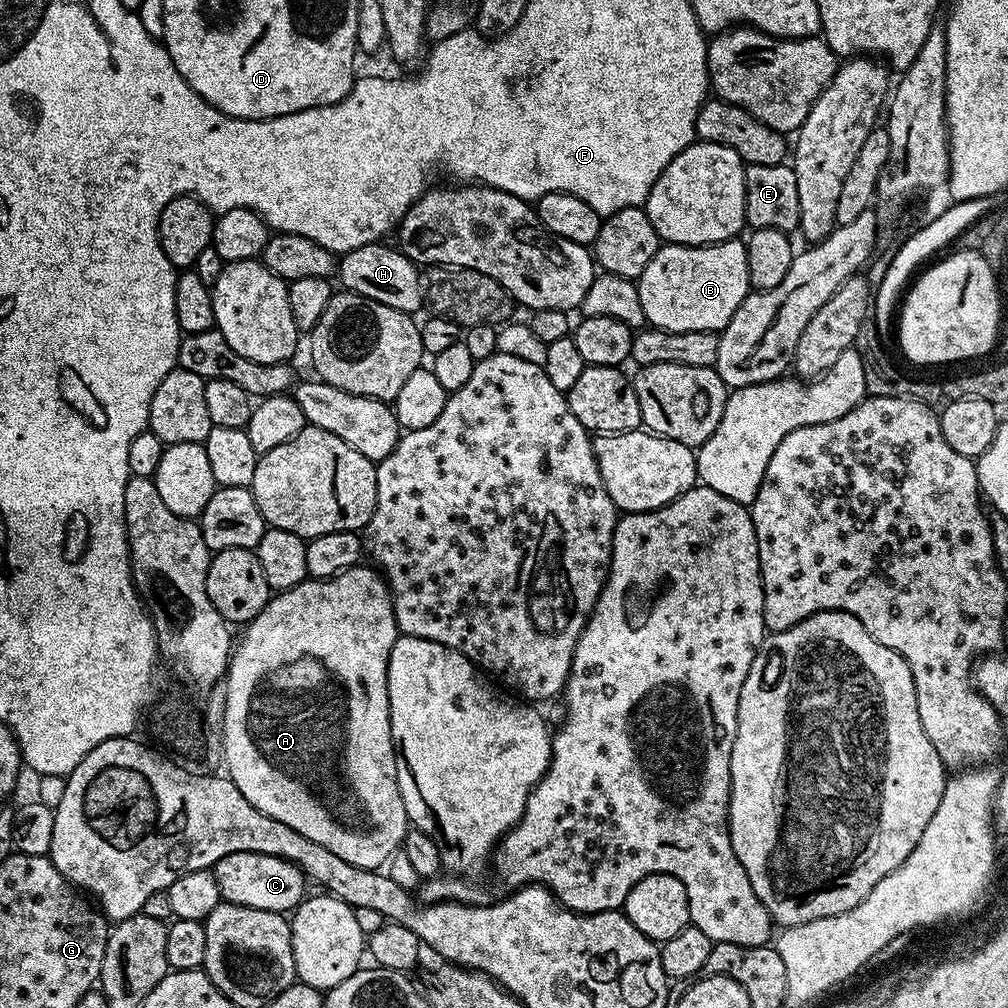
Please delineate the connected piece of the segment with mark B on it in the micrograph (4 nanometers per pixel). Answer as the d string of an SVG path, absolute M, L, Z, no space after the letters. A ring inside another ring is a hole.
M740 238L724 240L720 244L689 246L686 244L665 243L654 254L650 266L641 274L638 287L642 298L644 319L651 327L667 332L689 332L706 330L719 333L728 325L734 310L748 297L748 250L745 241Z

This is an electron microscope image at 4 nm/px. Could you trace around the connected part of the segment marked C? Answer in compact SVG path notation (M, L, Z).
M236 853L222 858L214 867L221 901L254 910L291 913L305 899L304 872L299 863L282 856L260 853Z

